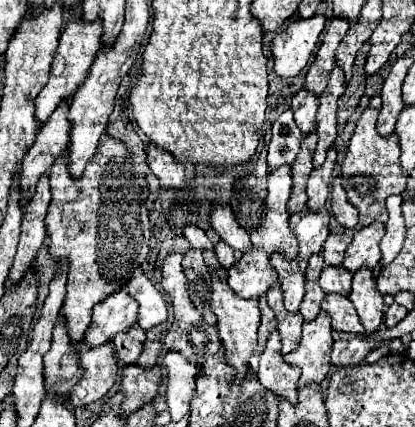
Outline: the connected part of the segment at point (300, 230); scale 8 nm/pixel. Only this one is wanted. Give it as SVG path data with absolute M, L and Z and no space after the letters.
M308 209L294 213L290 217L290 231L298 239L300 245L298 261L300 261L300 269L304 271L310 255L320 253L328 237L328 213L324 209L318 213L312 213Z

